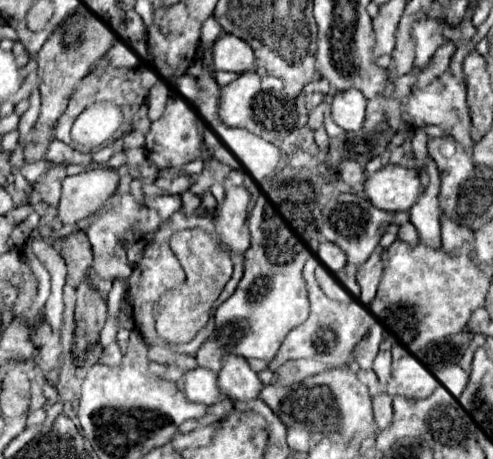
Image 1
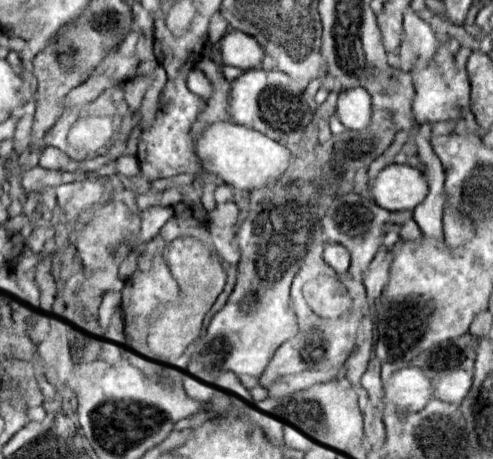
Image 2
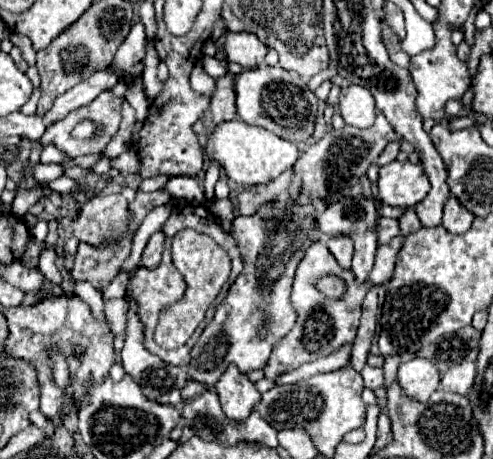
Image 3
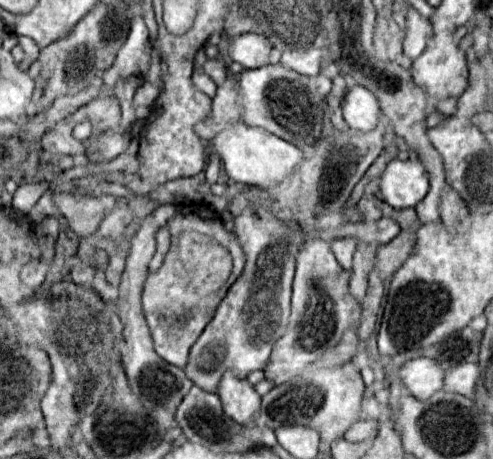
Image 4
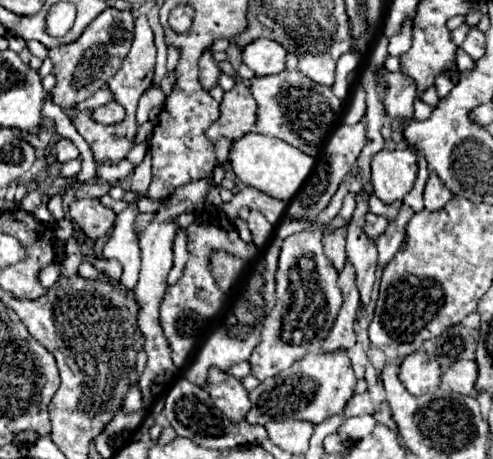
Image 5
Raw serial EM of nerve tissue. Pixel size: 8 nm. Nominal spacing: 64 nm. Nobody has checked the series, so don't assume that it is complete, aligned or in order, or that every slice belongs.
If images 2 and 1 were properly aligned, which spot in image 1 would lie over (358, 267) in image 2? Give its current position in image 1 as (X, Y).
(353, 267)

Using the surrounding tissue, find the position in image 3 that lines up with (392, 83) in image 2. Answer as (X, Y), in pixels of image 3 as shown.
(393, 80)

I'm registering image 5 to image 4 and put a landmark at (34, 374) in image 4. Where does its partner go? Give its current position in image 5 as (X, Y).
(40, 378)

